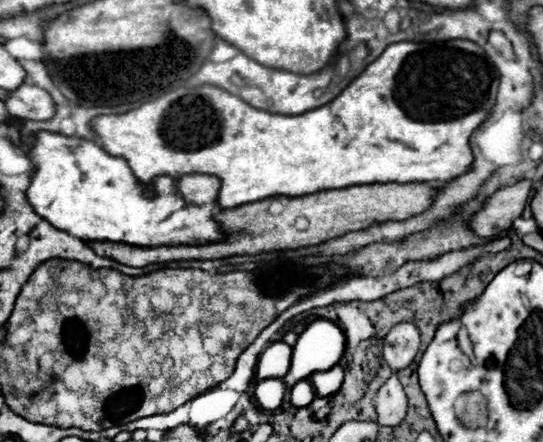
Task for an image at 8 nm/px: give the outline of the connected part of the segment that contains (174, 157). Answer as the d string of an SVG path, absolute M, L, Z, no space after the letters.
M452 39L452 41L444 41L444 43L400 41L400 43L388 45L384 49L384 53L376 61L372 61L334 101L326 103L324 107L306 111L302 115L278 115L278 113L260 111L260 109L254 109L248 103L244 103L240 97L230 95L224 89L218 89L218 87L212 87L212 85L202 85L202 87L172 89L172 91L140 105L138 109L132 109L132 111L122 113L122 115L100 115L92 121L92 127L96 131L96 137L98 137L100 145L110 155L124 157L130 163L130 167L134 169L134 175L138 177L138 181L150 183L158 175L180 177L180 175L186 175L186 173L212 173L212 175L218 175L222 179L218 205L222 209L232 209L232 207L238 207L238 205L244 205L244 203L252 203L252 201L260 201L260 199L276 197L276 195L300 197L300 195L310 195L310 193L324 191L324 189L342 189L342 187L350 187L350 185L366 185L366 183L392 183L392 181L396 181L396 183L410 183L410 181L448 183L448 181L452 181L452 179L456 179L456 177L460 177L460 175L464 175L472 169L474 153L470 149L470 137L490 117L490 113L496 105L498 85L500 85L498 69L492 65L486 51L484 49L480 51L480 45L476 45L472 41L462 41L462 39Z

